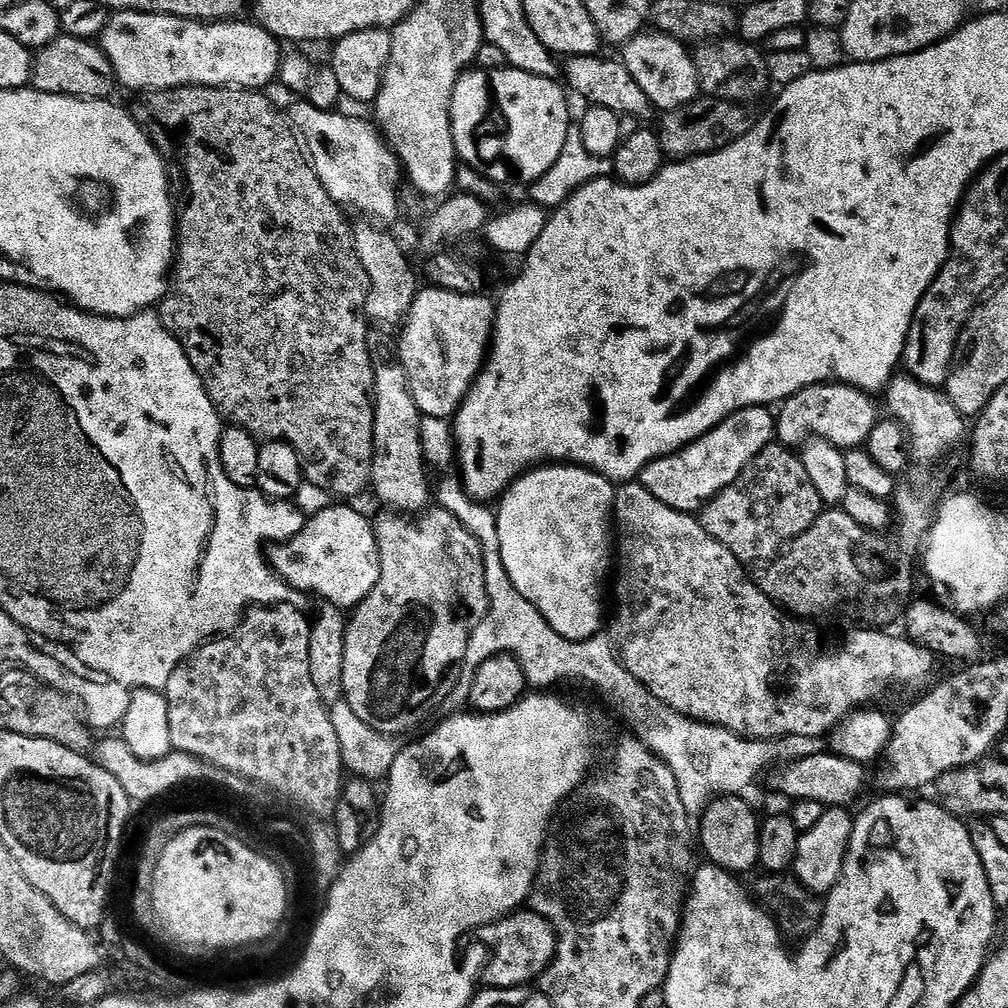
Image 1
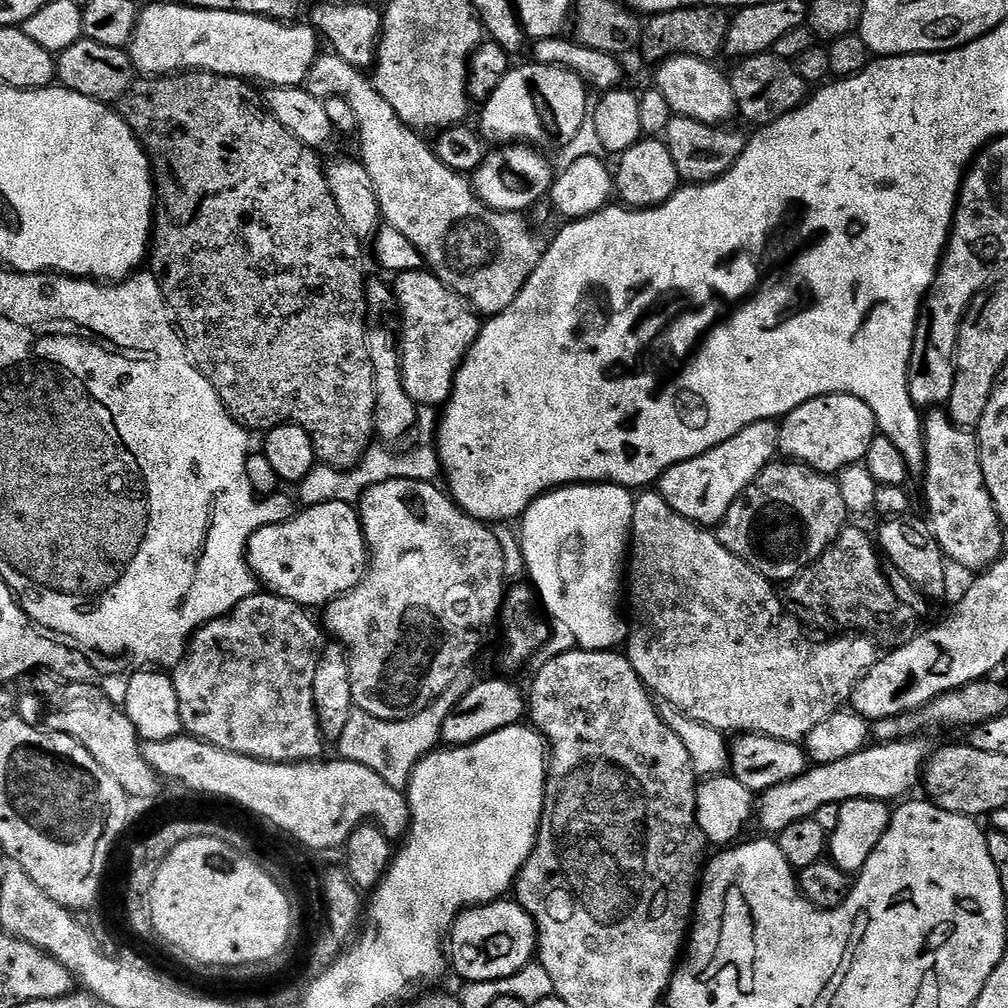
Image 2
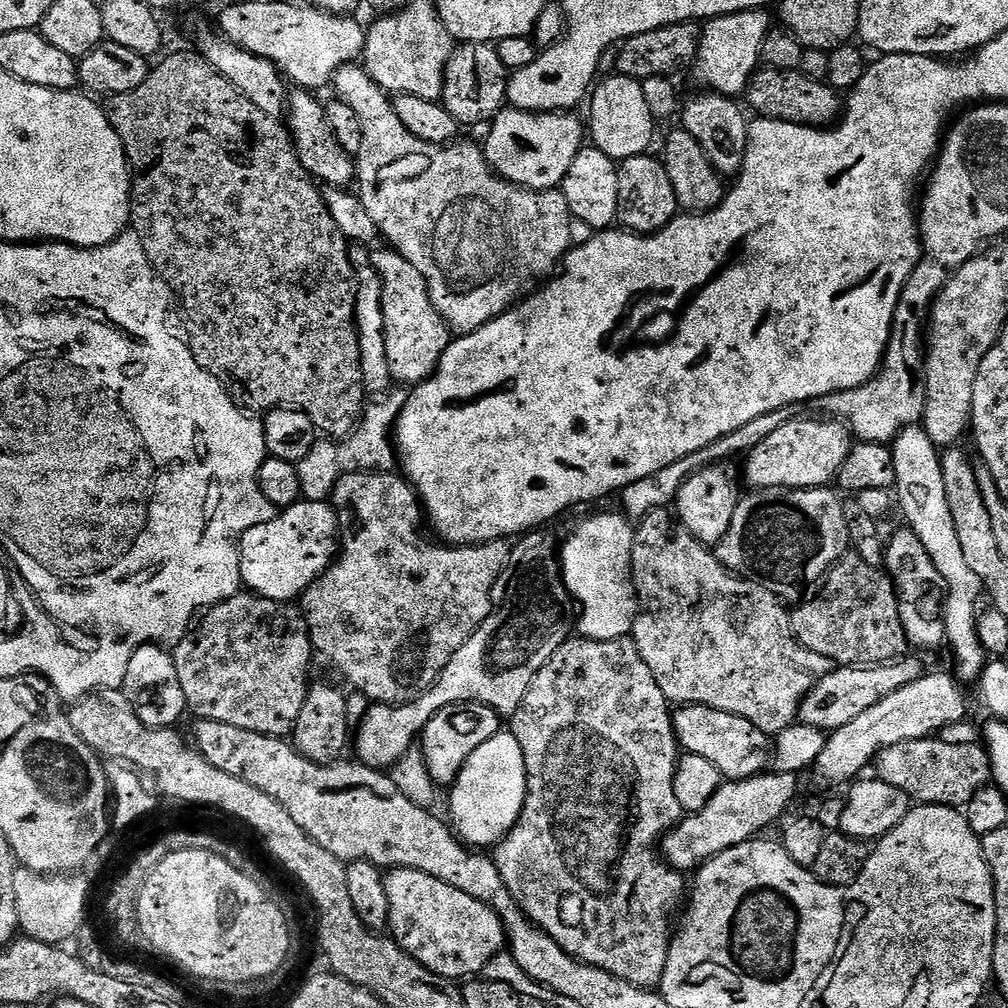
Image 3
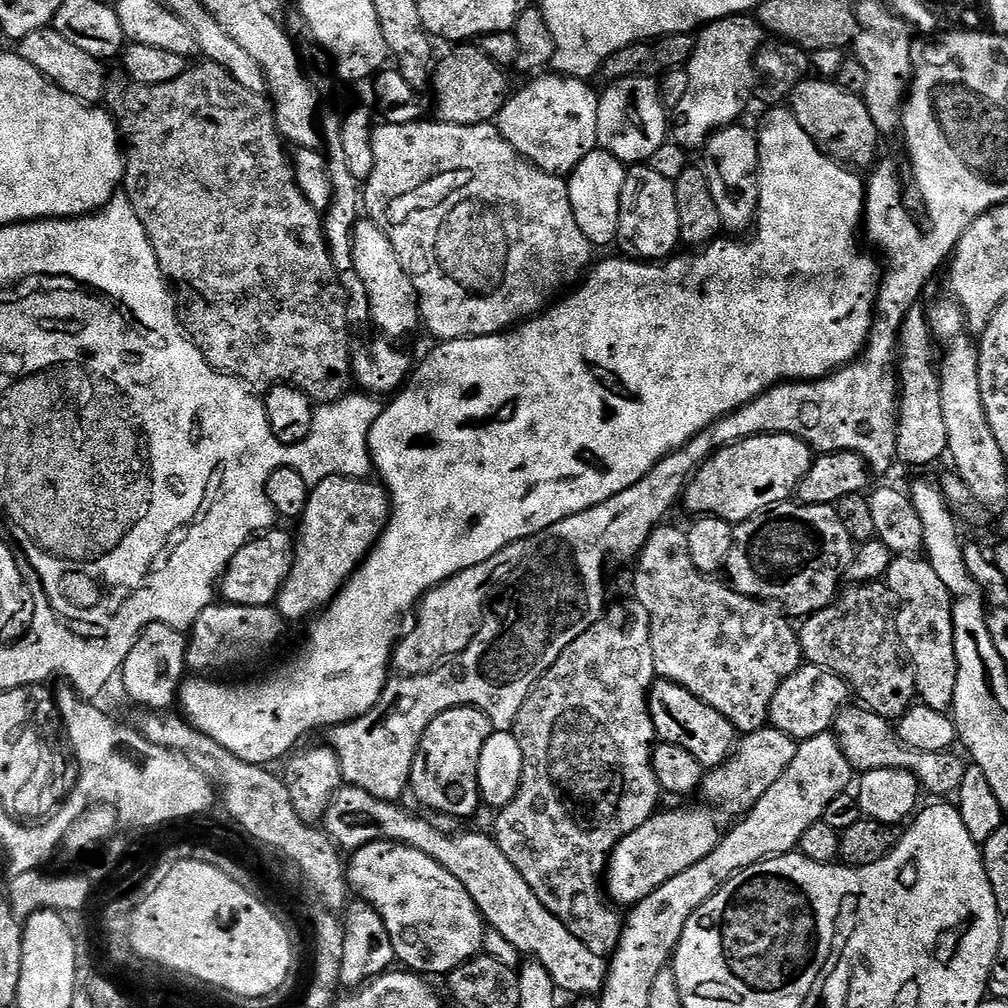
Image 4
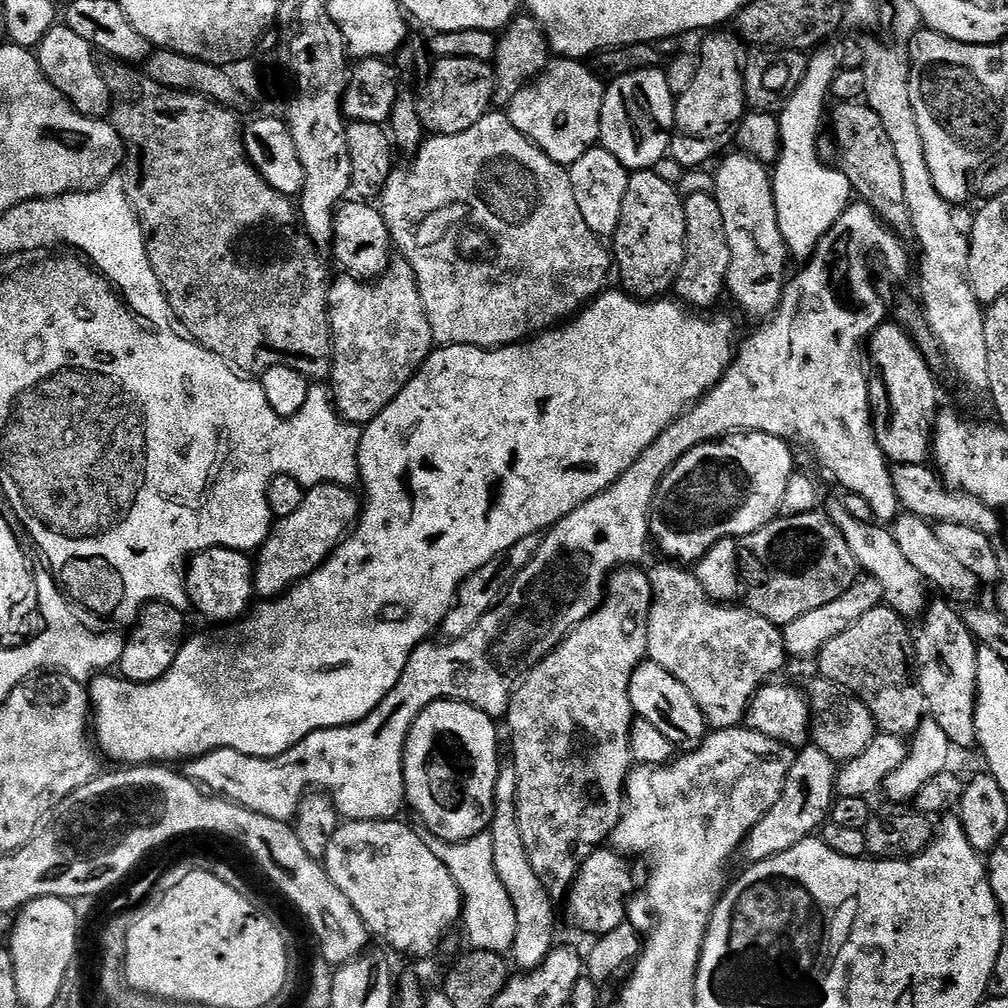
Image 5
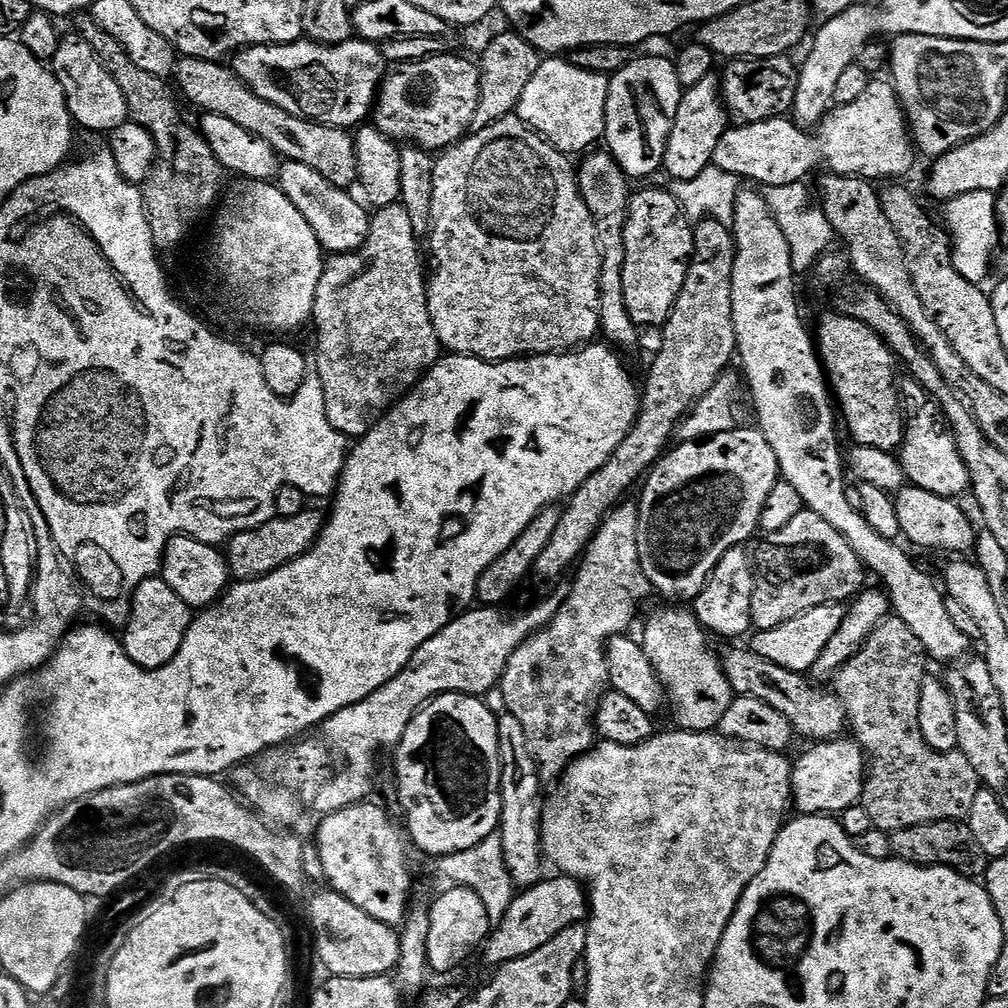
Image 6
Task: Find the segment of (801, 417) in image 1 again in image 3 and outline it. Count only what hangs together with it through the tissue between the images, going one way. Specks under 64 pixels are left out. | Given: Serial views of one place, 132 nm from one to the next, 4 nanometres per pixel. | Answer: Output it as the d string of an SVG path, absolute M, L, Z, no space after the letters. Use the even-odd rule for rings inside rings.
M789 418L766 438L766 442L747 453L742 476L746 484L748 479L749 489L803 490L831 485L831 480L833 483L839 477L842 462L848 457L850 433L843 423L824 420Z

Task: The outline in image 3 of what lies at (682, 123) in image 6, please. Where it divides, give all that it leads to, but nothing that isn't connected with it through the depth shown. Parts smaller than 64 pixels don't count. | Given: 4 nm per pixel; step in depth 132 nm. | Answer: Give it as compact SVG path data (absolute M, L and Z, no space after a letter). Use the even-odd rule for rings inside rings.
M762 8L735 12L729 16L716 16L703 25L700 34L700 53L696 56L694 73L701 89L712 94L733 98L747 93L748 84L761 67L762 42L774 27L774 20Z

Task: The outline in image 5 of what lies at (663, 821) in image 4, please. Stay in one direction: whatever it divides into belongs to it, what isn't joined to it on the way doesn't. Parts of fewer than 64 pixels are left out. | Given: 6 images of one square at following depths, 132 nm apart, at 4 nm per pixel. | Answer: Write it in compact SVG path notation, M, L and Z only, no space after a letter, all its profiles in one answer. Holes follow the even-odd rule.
M615 850L604 851L590 853L566 893L569 922L578 931L589 932L592 938L610 934L625 923L629 899L638 888L638 880L636 884L635 878L632 877L632 868L628 865L631 863Z

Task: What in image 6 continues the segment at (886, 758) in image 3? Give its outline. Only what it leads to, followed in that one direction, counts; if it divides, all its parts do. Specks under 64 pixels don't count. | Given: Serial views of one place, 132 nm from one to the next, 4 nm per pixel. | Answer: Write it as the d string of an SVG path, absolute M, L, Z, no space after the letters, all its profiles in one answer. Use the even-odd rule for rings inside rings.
M740 648L723 653L722 663L726 678L736 696L758 698L758 702L766 702L766 706L778 710L778 714L782 714L782 718L790 722L797 737L805 736L808 742L827 742L839 740L845 735L848 715L844 703L835 691L823 692L822 689L815 688L811 684L813 681L805 673L782 670L782 666L766 662L766 658L762 658L757 652L743 652Z

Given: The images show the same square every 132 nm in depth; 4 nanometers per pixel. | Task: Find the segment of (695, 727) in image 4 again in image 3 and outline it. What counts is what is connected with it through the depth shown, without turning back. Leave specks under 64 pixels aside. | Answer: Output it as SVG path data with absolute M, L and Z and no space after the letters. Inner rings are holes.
M693 704L677 707L672 712L672 729L676 731L676 743L687 755L701 756L718 766L725 781L761 775L769 771L774 760L774 744L770 737L758 730L754 722L746 722L746 718L738 718L738 714L726 714L726 710Z

